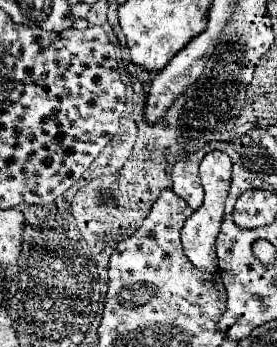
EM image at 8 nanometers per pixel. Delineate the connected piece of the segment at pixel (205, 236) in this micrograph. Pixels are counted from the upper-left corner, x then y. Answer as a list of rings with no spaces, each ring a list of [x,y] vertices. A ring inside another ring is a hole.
[[[208,152],[200,164],[200,180],[204,186],[204,204],[186,220],[182,228],[182,246],[188,256],[188,260],[200,268],[202,272],[216,272],[218,270],[218,260],[216,260],[216,248],[214,240],[220,232],[222,224],[222,214],[224,214],[224,200],[228,196],[230,188],[230,170],[232,162],[224,152]]]

